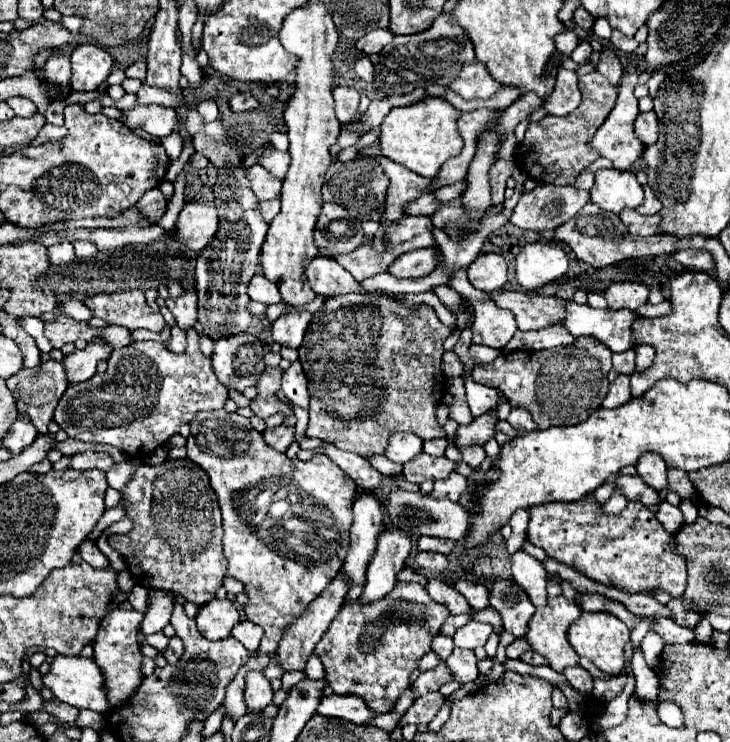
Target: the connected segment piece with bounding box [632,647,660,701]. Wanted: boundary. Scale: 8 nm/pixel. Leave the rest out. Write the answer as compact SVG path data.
M636 647L634 657L632 657L632 671L636 675L636 695L640 699L656 701L658 697L658 677L656 673L646 665L646 659L642 655L642 649Z

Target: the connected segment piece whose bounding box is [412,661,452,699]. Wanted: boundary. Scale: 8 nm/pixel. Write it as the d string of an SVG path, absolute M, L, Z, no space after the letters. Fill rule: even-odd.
M442 661L438 667L420 673L420 677L414 681L414 685L412 685L414 699L422 697L424 693L438 691L440 685L444 685L444 683L448 683L448 681L452 681L452 675L450 675L450 669L446 667L446 663Z

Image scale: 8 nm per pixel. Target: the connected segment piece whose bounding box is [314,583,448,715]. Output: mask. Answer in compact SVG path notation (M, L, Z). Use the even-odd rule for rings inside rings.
M396 583L394 591L390 591L380 603L360 603L360 599L346 601L332 621L327 633L316 645L316 655L322 659L328 685L336 695L356 695L368 703L370 711L388 713L396 705L396 699L410 687L410 675L418 667L418 661L430 651L432 639L440 633L444 619L448 617L448 609L426 593L426 589L418 583Z

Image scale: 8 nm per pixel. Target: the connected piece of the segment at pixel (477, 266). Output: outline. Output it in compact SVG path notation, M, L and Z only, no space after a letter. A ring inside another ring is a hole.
M488 253L488 255L478 255L470 265L468 265L468 281L486 293L500 291L502 285L506 283L506 261L502 255Z

